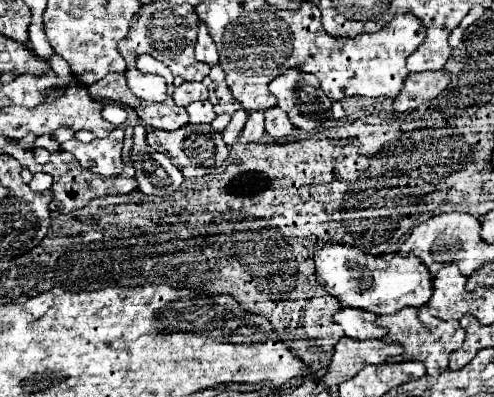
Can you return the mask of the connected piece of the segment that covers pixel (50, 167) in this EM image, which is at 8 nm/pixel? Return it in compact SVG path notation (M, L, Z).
M57 150L57 152L51 152L51 158L47 164L39 164L35 162L33 158L33 152L23 152L17 156L17 160L29 168L31 172L49 172L53 176L53 200L51 200L51 210L57 210L57 212L71 212L75 208L83 208L85 204L89 204L93 198L99 198L99 196L107 196L107 194L127 194L131 190L137 190L137 180L133 176L133 168L129 168L129 164L125 164L123 172L117 174L117 176L99 176L99 174L93 174L85 168L81 168L81 164L69 154L69 152L63 152L63 150Z

